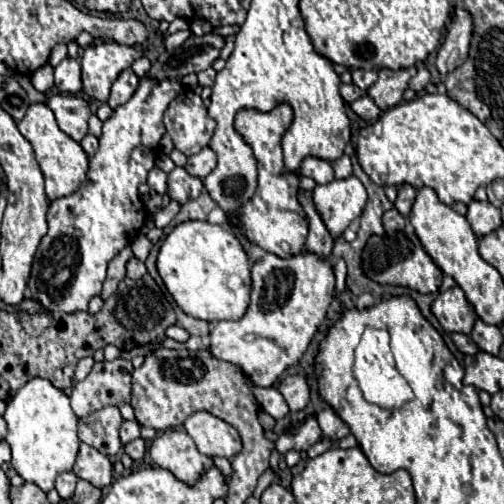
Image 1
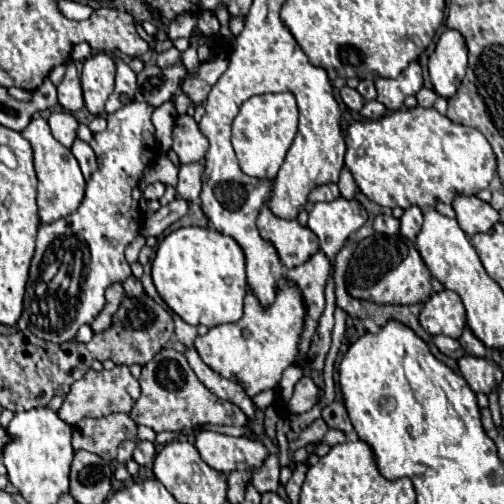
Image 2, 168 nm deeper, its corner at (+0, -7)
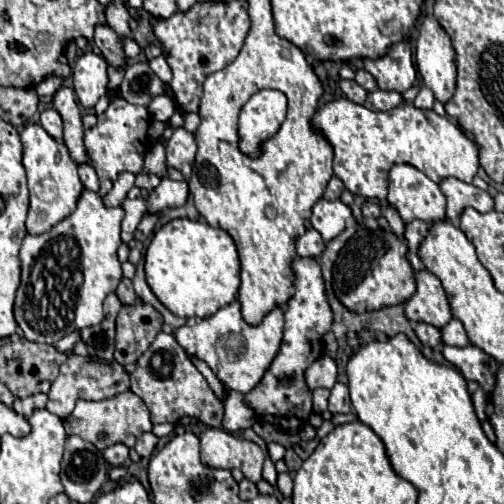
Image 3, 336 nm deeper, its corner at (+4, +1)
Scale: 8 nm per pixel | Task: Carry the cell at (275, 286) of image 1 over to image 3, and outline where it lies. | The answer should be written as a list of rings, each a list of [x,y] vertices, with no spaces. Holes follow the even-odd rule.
[[[235,300],[229,306],[217,310],[213,316],[203,318],[195,326],[181,326],[175,332],[177,342],[183,346],[187,354],[193,354],[209,364],[209,368],[217,374],[217,378],[229,388],[237,392],[251,392],[267,368],[279,354],[279,346],[283,340],[283,308],[275,306],[257,326],[251,326],[241,316],[241,304]]]

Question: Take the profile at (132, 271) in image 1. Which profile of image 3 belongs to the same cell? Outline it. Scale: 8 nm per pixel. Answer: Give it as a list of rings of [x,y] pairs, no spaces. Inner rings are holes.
[[[121,278],[121,284],[117,286],[115,294],[119,296],[119,300],[121,300],[123,304],[133,304],[133,302],[137,300],[137,294],[135,294],[135,290],[133,290],[133,282],[131,282],[129,278]]]

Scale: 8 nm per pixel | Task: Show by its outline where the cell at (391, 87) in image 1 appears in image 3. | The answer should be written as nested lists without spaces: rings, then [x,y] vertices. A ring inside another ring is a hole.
[[[407,42],[393,44],[389,54],[379,60],[363,60],[363,62],[365,70],[377,80],[381,90],[405,92],[417,80],[413,53]]]

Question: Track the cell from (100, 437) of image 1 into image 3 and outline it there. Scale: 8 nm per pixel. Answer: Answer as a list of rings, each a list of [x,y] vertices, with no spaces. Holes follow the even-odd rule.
[[[125,392],[123,396],[115,396],[111,400],[101,400],[101,402],[79,400],[75,410],[71,412],[71,416],[67,416],[63,420],[63,424],[65,424],[65,432],[67,434],[75,434],[75,436],[79,436],[83,440],[89,440],[99,450],[105,450],[105,448],[109,448],[115,442],[123,442],[129,448],[133,448],[135,440],[143,432],[149,432],[151,426],[153,426],[151,420],[149,420],[147,406],[133,392]]]

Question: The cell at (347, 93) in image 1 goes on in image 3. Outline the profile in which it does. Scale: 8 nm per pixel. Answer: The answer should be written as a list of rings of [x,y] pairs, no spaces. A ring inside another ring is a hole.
[[[341,80],[339,86],[341,86],[341,90],[343,90],[343,94],[345,94],[347,100],[351,100],[351,102],[355,102],[355,104],[363,104],[363,102],[365,102],[367,90],[361,88],[355,80]]]

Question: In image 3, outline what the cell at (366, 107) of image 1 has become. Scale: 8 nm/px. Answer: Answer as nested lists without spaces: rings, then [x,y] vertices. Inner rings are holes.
[[[375,90],[375,92],[369,92],[367,94],[367,100],[365,100],[365,108],[369,110],[391,110],[395,108],[399,102],[401,102],[401,94],[399,92],[383,92],[383,90]]]

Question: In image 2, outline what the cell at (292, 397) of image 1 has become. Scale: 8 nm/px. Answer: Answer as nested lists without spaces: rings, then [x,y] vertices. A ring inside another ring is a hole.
[[[303,376],[293,392],[293,398],[287,404],[287,412],[289,414],[301,414],[313,408],[313,404],[317,402],[319,396],[319,388],[313,384],[313,380],[309,376]]]

